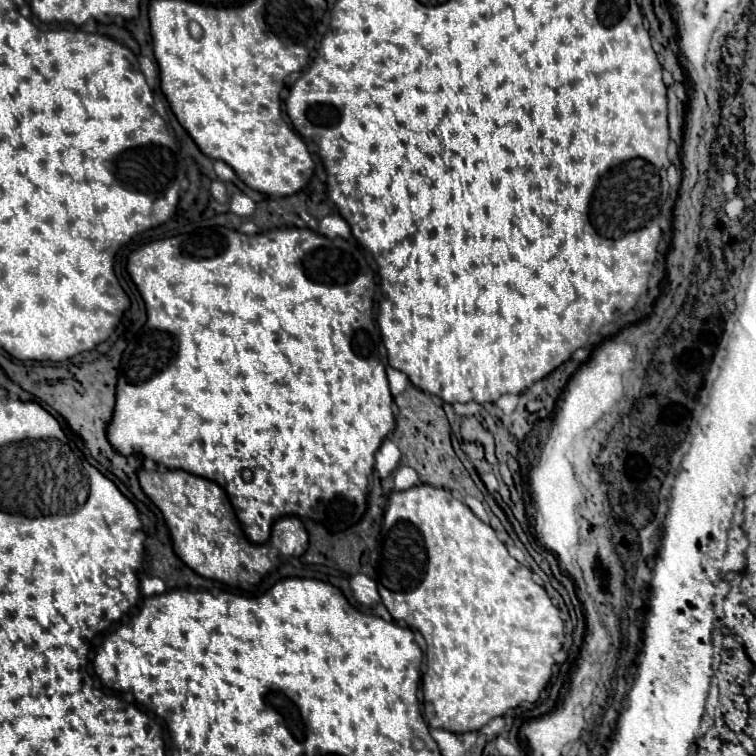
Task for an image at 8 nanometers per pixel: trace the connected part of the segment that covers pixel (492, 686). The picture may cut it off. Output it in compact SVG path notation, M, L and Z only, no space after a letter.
M415 485L407 491L393 491L389 497L389 507L383 515L383 529L379 537L379 575L377 575L377 589L379 595L391 613L393 619L405 621L411 629L419 631L425 637L425 657L427 657L427 673L423 673L423 713L425 721L433 729L445 729L451 733L467 733L467 731L479 731L483 725L487 725L491 719L505 715L509 709L519 707L521 703L537 701L541 689L547 685L551 677L551 665L555 663L555 653L561 651L561 643L565 639L565 627L559 617L559 609L551 603L549 595L541 585L537 585L531 579L531 571L517 563L509 553L507 547L497 539L497 533L481 523L473 511L457 499L451 491L433 487L433 485Z

